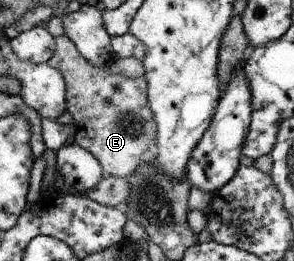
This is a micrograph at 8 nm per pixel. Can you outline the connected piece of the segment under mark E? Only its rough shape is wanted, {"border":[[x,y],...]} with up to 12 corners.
{"border":[[66,34],[65,80],[74,141],[105,175],[131,175],[157,133],[145,76],[92,64]]}

